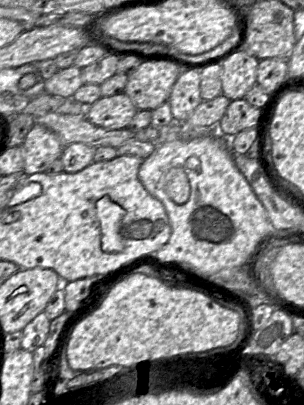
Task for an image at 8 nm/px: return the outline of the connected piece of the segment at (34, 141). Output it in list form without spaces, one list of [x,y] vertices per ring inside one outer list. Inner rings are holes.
[[[35,123],[20,146],[24,158],[23,173],[43,173],[64,149],[63,142],[51,130]]]

